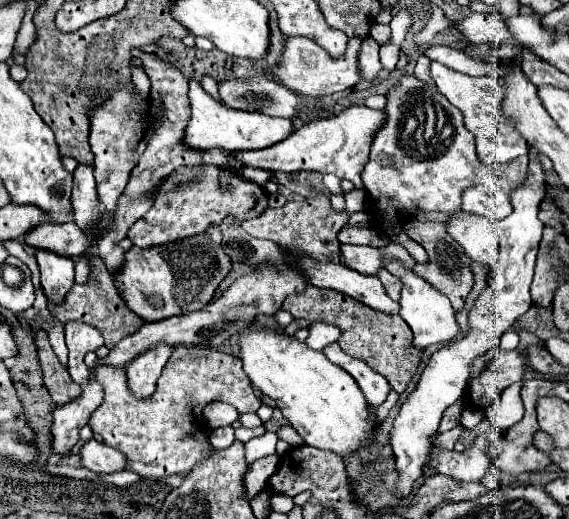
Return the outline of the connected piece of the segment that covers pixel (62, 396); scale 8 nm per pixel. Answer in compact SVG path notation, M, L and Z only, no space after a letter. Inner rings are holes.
M39 331L33 337L33 343L37 347L37 357L41 361L45 387L51 393L55 405L59 407L59 405L67 405L67 403L75 401L81 395L81 387L77 383L73 383L67 369L63 369L63 365L57 361L57 357L55 357L51 345L49 345L47 333Z

